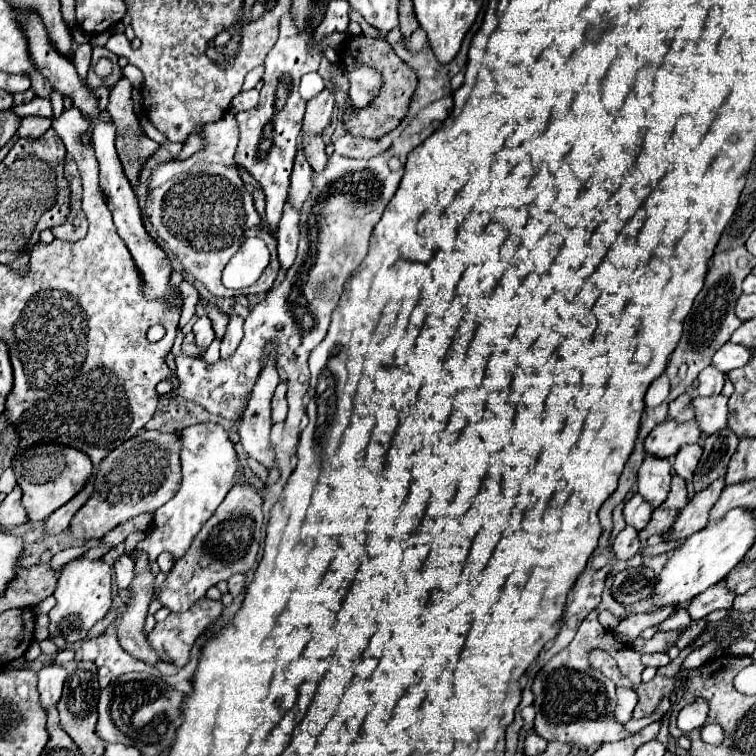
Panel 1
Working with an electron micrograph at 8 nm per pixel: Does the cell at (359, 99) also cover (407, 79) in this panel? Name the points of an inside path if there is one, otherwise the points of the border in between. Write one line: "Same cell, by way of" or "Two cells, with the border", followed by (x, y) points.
Two cells, with the border (341, 54), (346, 52), (355, 58), (357, 62), (380, 70), (384, 78), (383, 89), (370, 105), (357, 110), (352, 109), (350, 104)

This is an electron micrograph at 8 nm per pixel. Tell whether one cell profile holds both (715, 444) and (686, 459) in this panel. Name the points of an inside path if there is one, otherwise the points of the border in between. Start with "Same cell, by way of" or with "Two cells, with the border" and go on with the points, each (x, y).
Two cells, with the border (692, 481), (695, 470), (697, 469), (699, 460), (702, 456), (702, 448)

